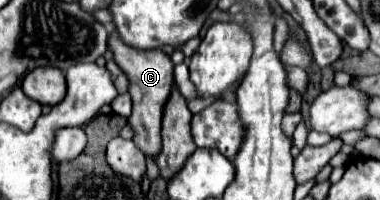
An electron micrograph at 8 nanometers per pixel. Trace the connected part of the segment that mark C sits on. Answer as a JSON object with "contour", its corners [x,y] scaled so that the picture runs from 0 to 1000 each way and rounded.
{"contour":[[[303,145],[287,175],[287,245],[297,255],[303,315],[318,335],[318,355],[339,395],[339,475],[350,495],[350,565],[339,575],[339,625],[355,665],[350,705],[387,785],[413,795],[413,775],[424,755],[429,525],[434,525],[434,505],[450,465],[450,435],[455,435],[455,315],[450,315],[445,275],[434,275],[424,245],[371,255],[371,245],[339,235],[334,215],[318,205],[318,185]]]}

